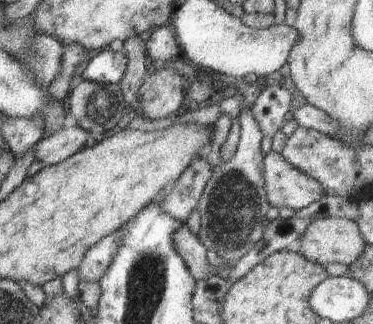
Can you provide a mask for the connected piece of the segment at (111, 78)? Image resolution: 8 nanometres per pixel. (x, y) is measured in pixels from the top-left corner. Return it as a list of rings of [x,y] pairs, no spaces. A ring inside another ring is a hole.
[[[107,47],[90,55],[82,79],[102,84],[119,84],[124,76],[127,58]]]

